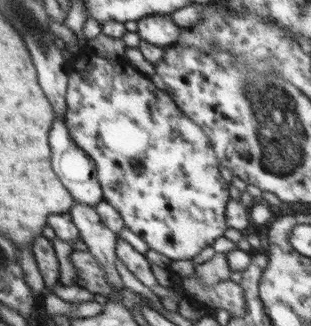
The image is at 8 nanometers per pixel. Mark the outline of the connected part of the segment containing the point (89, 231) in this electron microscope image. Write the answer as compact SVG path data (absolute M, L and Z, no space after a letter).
M74 203L70 215L73 224L79 229L80 239L87 245L89 253L99 261L99 266L105 269L107 281L113 285L115 297L119 297L119 291L123 289L123 281L115 268L118 235L101 221L95 207Z

